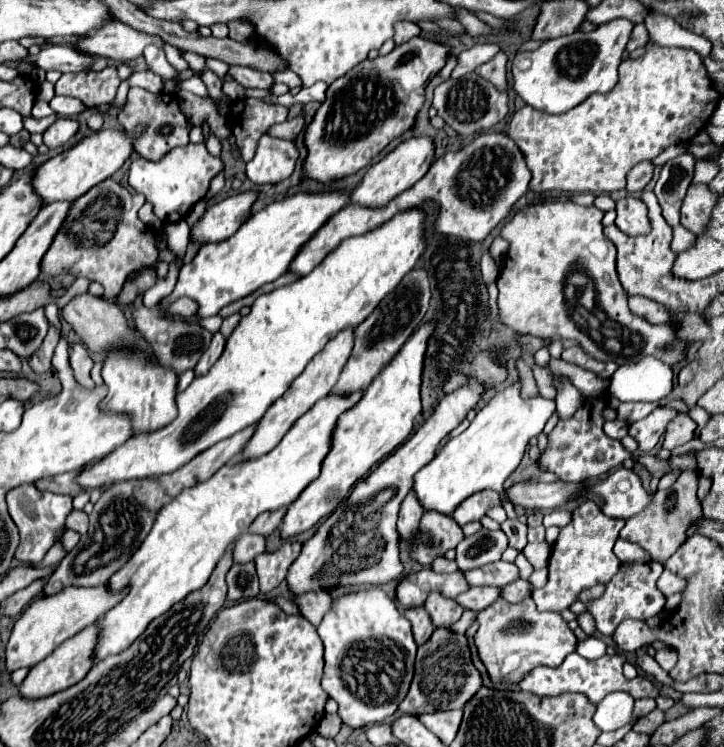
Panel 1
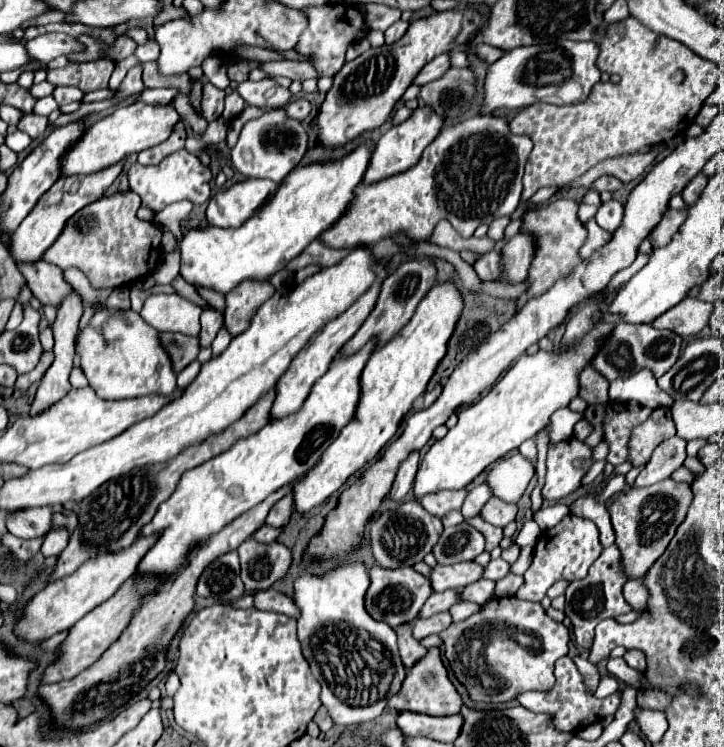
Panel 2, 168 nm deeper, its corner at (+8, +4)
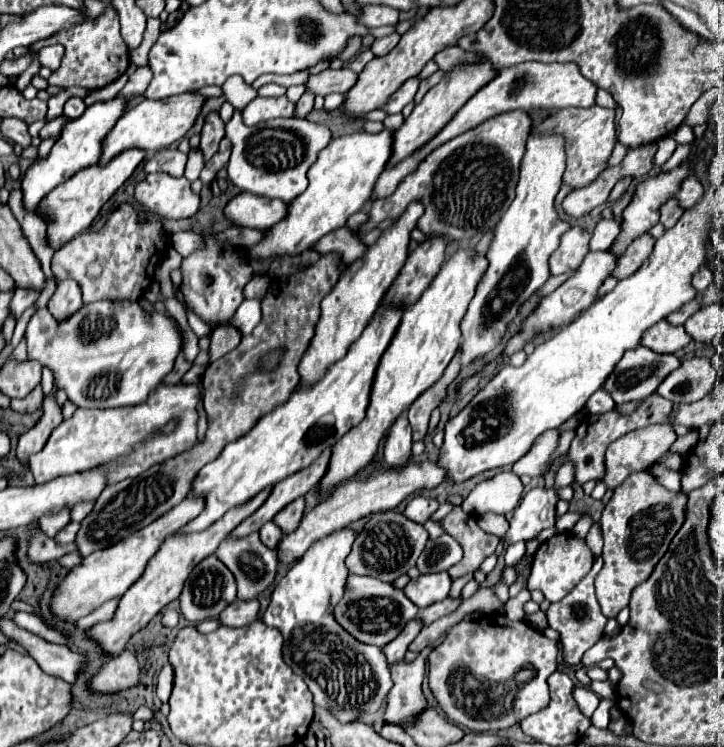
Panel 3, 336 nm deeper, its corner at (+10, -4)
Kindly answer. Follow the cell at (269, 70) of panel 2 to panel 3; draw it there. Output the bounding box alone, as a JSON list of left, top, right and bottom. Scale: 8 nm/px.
[308,67,358,95]

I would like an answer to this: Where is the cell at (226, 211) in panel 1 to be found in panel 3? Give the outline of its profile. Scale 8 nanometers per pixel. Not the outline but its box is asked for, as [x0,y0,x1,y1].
[226,193,288,231]

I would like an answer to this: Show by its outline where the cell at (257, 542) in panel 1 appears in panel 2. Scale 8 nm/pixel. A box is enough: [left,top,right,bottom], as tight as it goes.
[252,525,280,543]

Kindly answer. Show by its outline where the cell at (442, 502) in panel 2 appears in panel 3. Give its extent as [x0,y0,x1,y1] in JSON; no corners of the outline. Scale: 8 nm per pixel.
[404,495,438,523]

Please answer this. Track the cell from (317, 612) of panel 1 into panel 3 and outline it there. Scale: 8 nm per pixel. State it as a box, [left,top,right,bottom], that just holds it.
[218,601,258,627]

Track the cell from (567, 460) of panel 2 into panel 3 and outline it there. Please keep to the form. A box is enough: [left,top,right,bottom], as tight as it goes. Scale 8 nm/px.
[502,489,556,545]

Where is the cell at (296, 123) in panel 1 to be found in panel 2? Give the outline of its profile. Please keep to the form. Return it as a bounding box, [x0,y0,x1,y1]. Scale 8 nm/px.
[286,99,312,121]

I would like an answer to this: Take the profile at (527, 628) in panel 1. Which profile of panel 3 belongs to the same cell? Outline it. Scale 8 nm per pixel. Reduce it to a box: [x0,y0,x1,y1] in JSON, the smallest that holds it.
[428,613,558,731]

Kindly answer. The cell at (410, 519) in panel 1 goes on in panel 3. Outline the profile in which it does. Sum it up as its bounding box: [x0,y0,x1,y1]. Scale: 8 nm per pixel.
[384,411,410,467]

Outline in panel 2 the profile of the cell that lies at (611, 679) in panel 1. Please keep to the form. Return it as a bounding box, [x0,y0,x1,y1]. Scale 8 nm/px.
[518,655,622,731]

